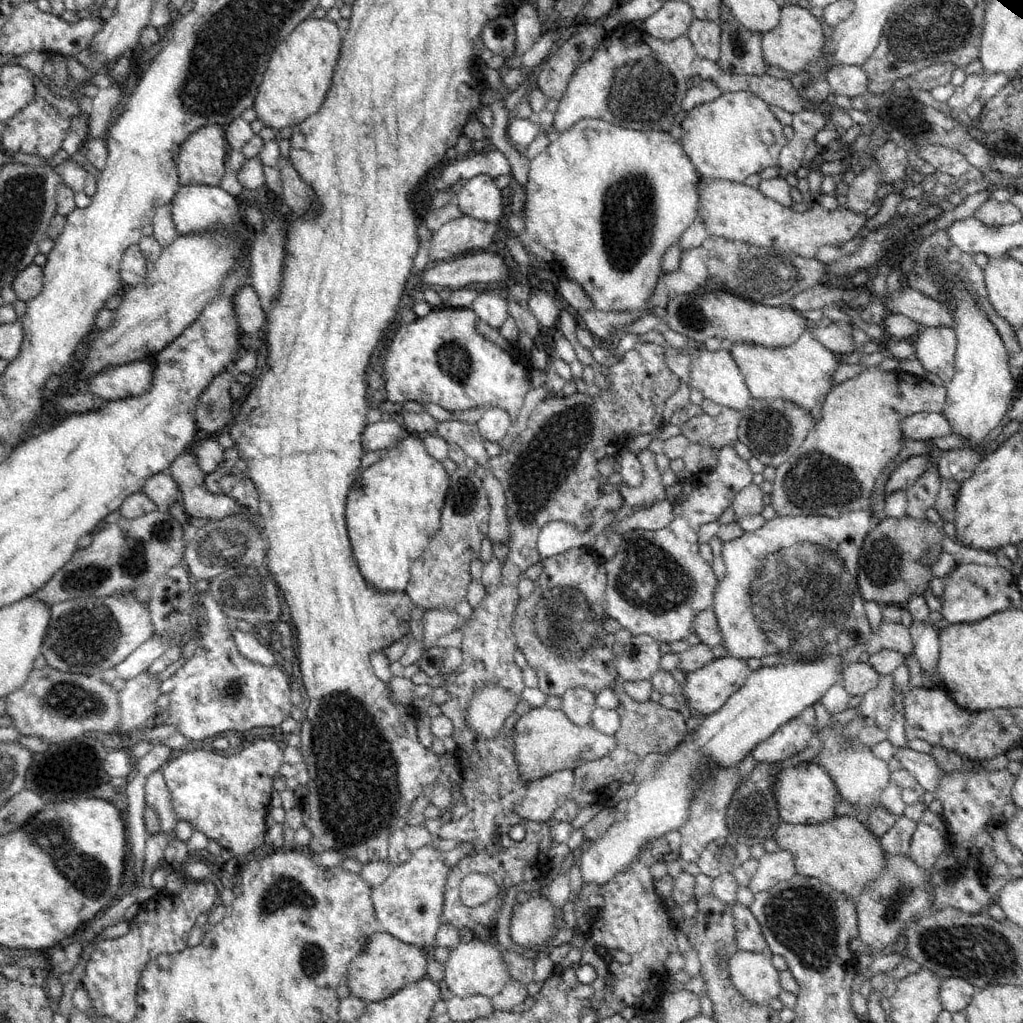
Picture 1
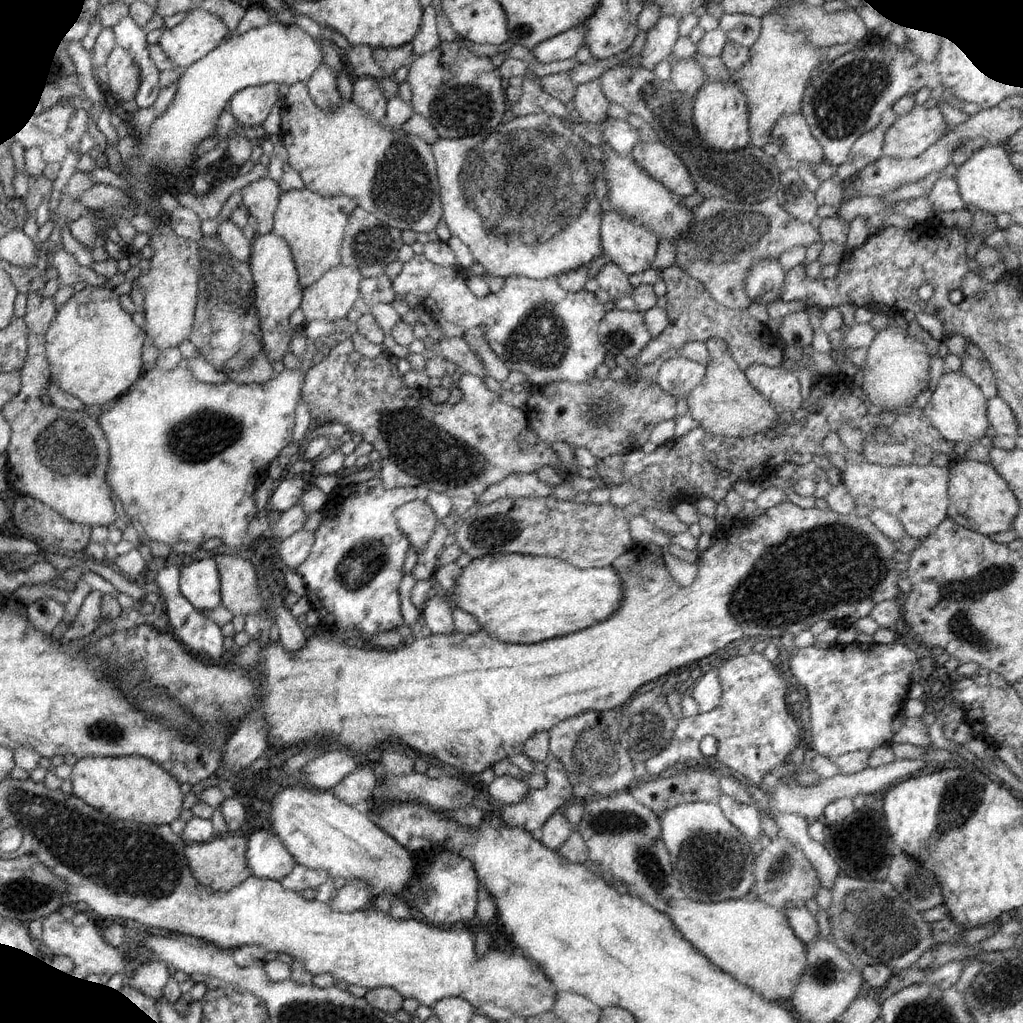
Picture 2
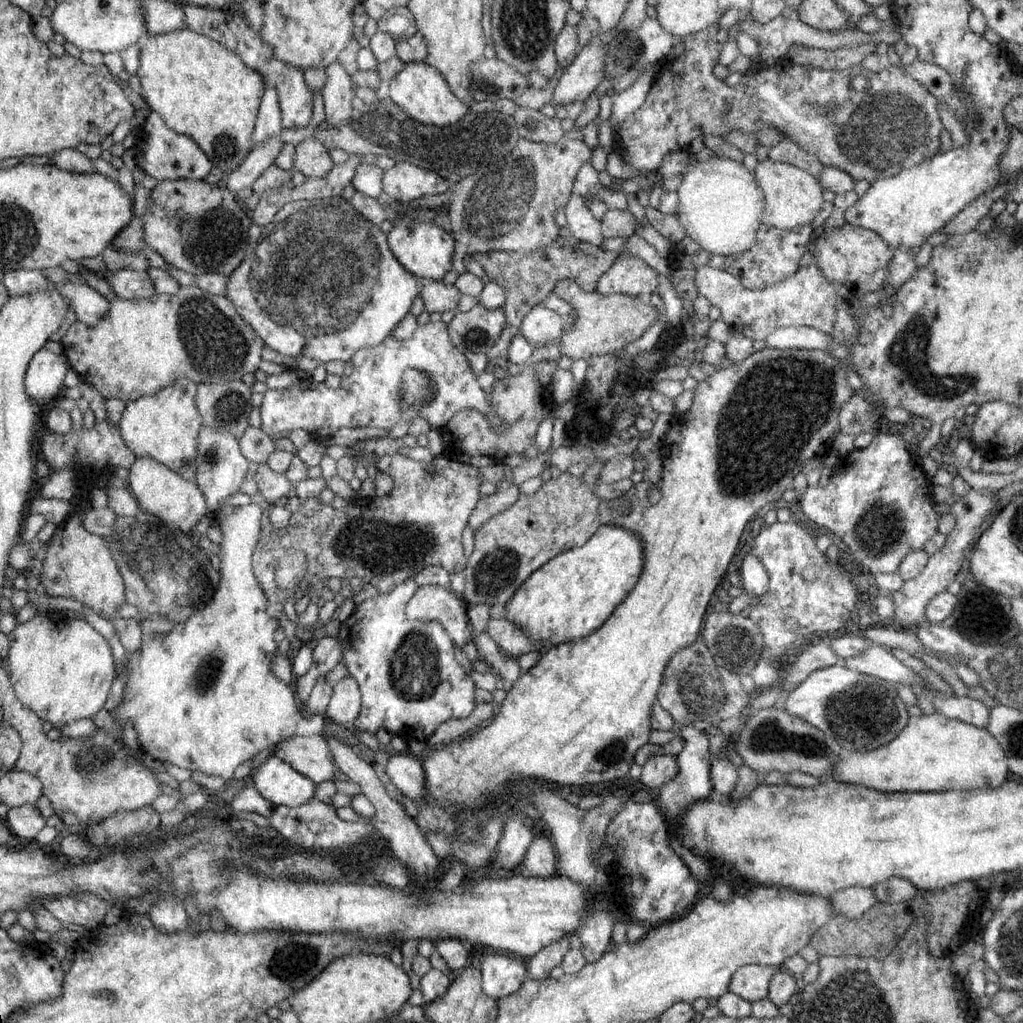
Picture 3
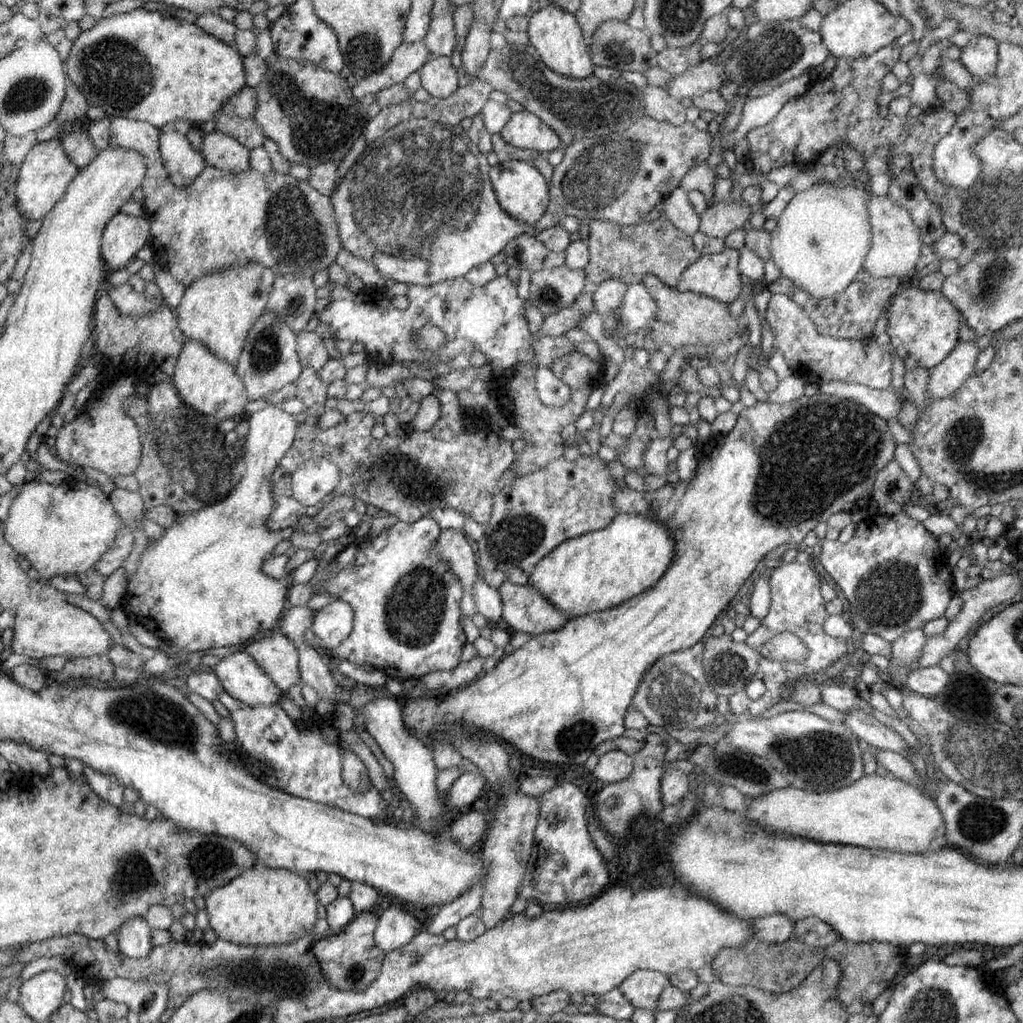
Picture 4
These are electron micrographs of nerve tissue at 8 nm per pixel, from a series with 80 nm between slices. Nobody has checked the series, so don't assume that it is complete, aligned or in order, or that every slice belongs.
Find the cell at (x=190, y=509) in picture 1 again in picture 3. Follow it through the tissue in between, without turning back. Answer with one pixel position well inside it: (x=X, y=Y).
(x=693, y=784)

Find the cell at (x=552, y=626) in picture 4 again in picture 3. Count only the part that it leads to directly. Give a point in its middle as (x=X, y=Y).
(x=512, y=642)

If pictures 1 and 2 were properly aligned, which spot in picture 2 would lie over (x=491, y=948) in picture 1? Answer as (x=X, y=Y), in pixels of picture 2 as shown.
(x=934, y=407)

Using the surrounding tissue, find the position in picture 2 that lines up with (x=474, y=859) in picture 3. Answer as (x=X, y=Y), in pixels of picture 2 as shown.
(x=303, y=753)

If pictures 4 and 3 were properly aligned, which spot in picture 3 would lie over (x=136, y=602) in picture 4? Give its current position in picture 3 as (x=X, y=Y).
(x=159, y=737)

